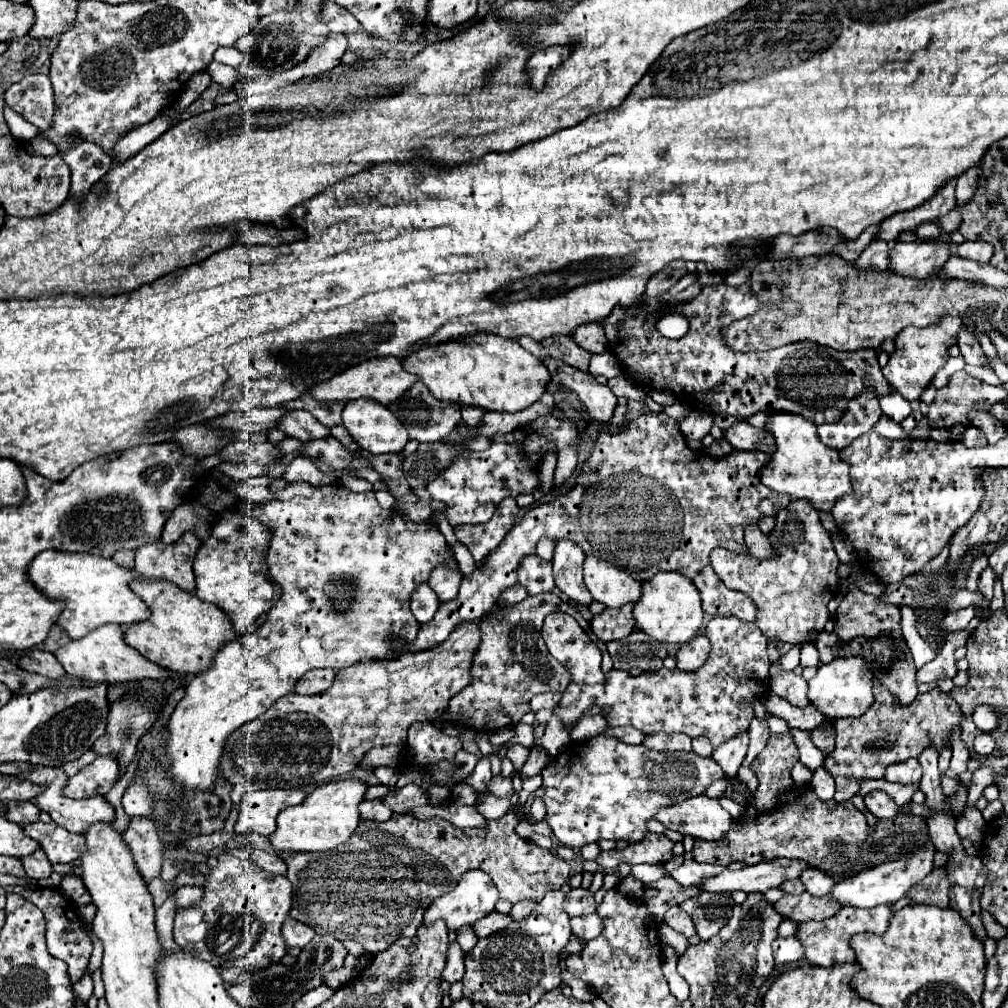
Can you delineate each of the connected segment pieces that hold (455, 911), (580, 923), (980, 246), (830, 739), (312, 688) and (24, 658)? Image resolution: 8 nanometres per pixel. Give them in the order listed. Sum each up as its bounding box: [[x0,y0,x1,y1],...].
[[423,869,499,929],[571,913,603,941],[957,241,993,261],[811,729,835,753],[295,671,335,695],[19,649,65,679]]

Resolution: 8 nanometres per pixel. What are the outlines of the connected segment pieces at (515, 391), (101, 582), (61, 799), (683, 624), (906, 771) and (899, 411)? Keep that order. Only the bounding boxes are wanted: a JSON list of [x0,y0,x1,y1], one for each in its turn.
[[403,331,549,413],[27,549,149,639],[15,765,115,833],[633,573,703,645],[885,759,921,783],[881,391,911,423]]

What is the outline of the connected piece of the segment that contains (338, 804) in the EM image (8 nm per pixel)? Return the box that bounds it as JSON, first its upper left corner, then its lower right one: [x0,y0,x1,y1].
[269,779,369,851]

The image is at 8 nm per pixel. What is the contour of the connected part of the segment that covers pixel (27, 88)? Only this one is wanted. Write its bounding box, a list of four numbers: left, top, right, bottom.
[5,73,53,127]

